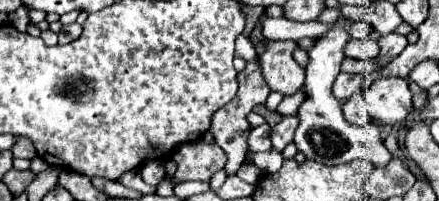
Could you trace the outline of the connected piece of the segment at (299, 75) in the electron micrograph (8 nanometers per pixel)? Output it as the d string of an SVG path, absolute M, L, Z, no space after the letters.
M281 40L269 42L269 50L261 54L261 68L271 90L283 96L296 93L304 84L305 70L293 60L297 42Z

